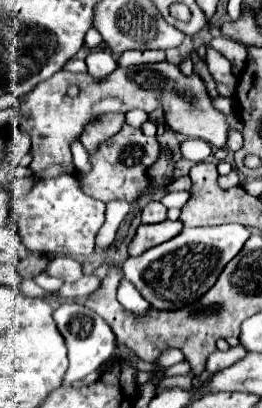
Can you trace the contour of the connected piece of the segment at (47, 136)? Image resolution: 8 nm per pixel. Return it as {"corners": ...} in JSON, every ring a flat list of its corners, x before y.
{"corners":[[170,62,116,68,102,80,92,78,88,72,72,74,60,70,48,82,40,82,40,86,26,94,24,102,16,108,20,116,28,116,28,122,20,122,20,128,24,128,32,138,34,160,30,162,30,170,38,178,74,174,76,166,72,162,70,144,82,136,86,126,94,124,106,114,124,114,132,108,152,112,158,106,164,108,168,126,174,132,200,138,216,148,226,146,226,136,232,128,242,130,242,122,238,118,226,116,212,108,204,82,198,76,186,78,182,76,180,68]]}

